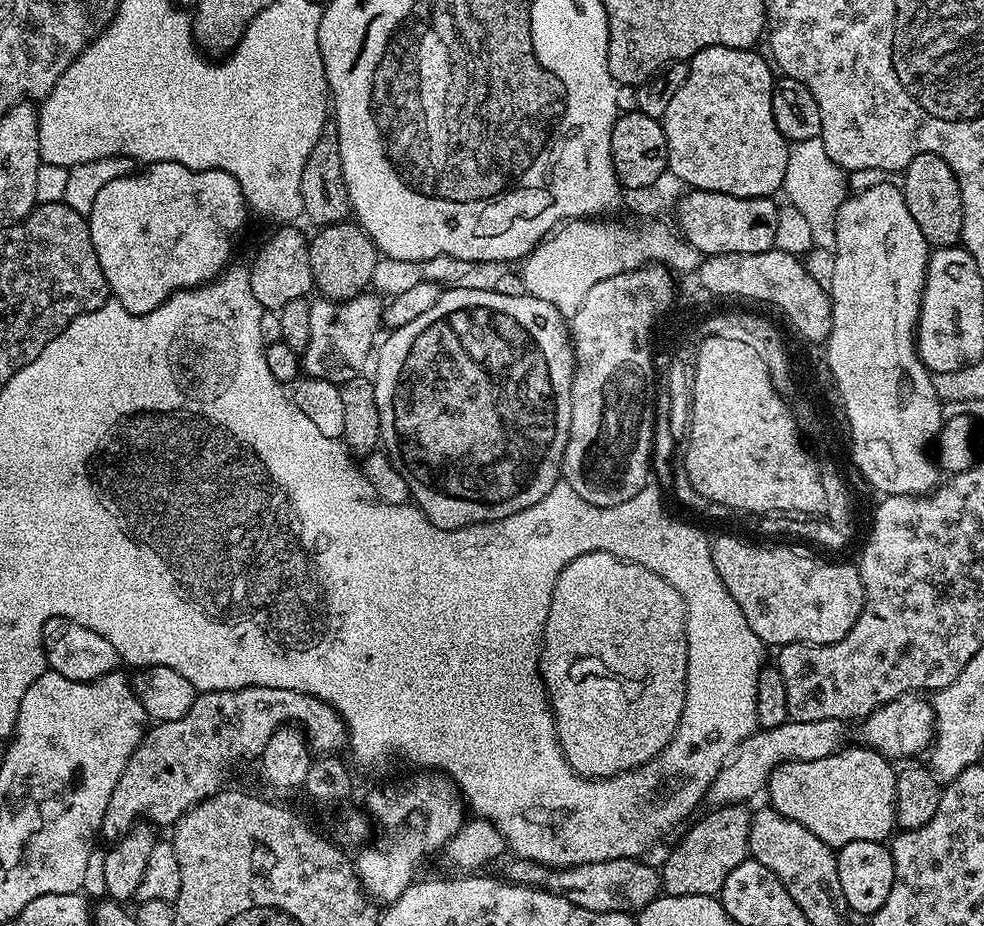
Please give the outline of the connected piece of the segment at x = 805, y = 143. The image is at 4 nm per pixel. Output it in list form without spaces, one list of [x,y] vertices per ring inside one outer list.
[[[819,137],[793,141],[789,145],[782,192],[787,196],[787,203],[804,214],[812,233],[814,247],[835,252],[837,210],[849,195],[849,175],[830,158]]]

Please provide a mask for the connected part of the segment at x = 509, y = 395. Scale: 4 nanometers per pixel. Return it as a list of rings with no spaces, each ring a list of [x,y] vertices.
[[[491,287],[486,288],[452,288],[441,291],[438,302],[434,302],[434,306],[430,306],[430,310],[426,310],[426,314],[418,314],[418,318],[414,318],[414,322],[410,322],[401,328],[393,328],[387,333],[388,337],[379,345],[378,351],[374,356],[374,368],[376,364],[376,376],[374,375],[374,383],[376,387],[378,414],[380,415],[380,441],[383,451],[388,453],[390,462],[398,470],[398,474],[402,474],[402,478],[406,478],[406,486],[410,486],[410,494],[414,501],[415,507],[423,512],[434,526],[439,528],[465,528],[471,524],[488,524],[491,520],[501,520],[510,514],[518,514],[518,510],[526,510],[526,506],[534,506],[534,502],[542,502],[542,498],[546,498],[550,494],[550,490],[554,485],[561,483],[562,458],[566,450],[566,442],[568,441],[568,431],[570,430],[570,394],[572,393],[572,369],[574,367],[574,357],[572,355],[572,338],[570,335],[569,325],[566,318],[558,310],[554,310],[554,306],[550,306],[550,302],[542,302],[542,298],[534,298],[530,295],[511,297],[509,295],[496,293]]]

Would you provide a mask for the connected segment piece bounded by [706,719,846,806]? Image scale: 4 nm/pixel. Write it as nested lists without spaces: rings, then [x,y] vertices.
[[[789,719],[782,726],[774,726],[757,730],[747,736],[731,756],[725,760],[718,770],[712,785],[708,787],[707,803],[712,806],[721,804],[744,804],[751,796],[765,791],[770,774],[780,764],[787,760],[814,762],[818,758],[826,758],[830,754],[841,751],[845,747],[844,728],[842,720],[819,720],[818,722],[798,722]]]

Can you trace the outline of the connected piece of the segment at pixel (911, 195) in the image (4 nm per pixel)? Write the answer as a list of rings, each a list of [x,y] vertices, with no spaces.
[[[923,152],[908,163],[902,173],[904,201],[910,210],[910,218],[918,222],[918,230],[933,249],[955,248],[961,243],[963,226],[962,192],[954,170],[940,156]]]

